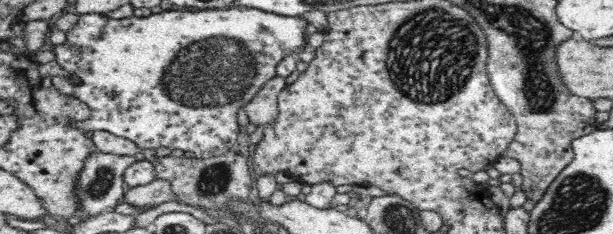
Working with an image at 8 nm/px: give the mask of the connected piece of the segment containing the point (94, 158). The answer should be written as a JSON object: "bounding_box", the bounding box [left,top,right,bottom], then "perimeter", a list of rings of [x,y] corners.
{"bounding_box":[73,151,135,218],"perimeter":[[[101,151],[87,154],[83,160],[83,169],[76,177],[76,188],[73,191],[77,197],[77,203],[79,203],[77,214],[75,214],[76,218],[79,216],[97,216],[113,210],[114,206],[123,200],[124,193],[128,189],[124,182],[125,170],[135,161],[135,156],[117,156],[116,154],[105,154]]]}

